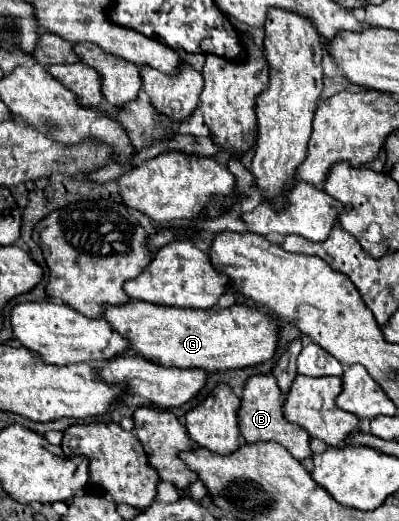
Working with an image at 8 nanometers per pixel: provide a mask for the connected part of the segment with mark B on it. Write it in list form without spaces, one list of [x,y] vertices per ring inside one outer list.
[[[252,375],[244,383],[242,391],[242,405],[238,409],[238,425],[240,433],[244,435],[246,443],[256,443],[256,441],[276,441],[284,445],[298,461],[306,459],[312,455],[310,451],[310,435],[302,429],[296,427],[294,423],[288,423],[282,415],[282,403],[284,403],[284,393],[276,385],[276,379],[272,375]]]

